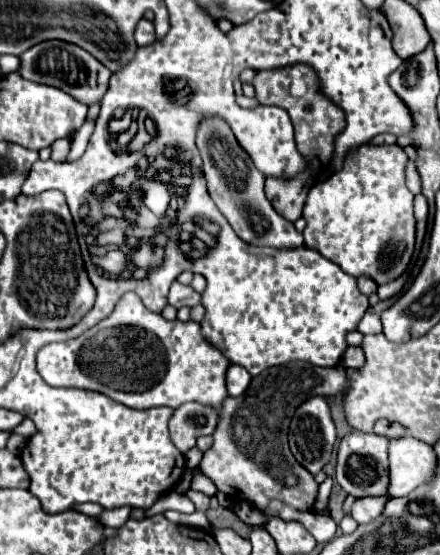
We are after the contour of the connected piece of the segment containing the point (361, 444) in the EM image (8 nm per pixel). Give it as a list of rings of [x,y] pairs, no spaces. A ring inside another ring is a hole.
[[[352,431],[340,441],[336,479],[348,495],[354,495],[358,499],[388,495],[388,487],[390,487],[388,445],[390,445],[388,437],[376,433],[362,433],[362,431]]]

